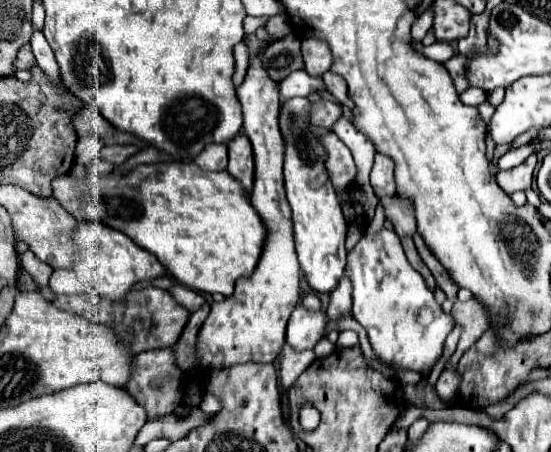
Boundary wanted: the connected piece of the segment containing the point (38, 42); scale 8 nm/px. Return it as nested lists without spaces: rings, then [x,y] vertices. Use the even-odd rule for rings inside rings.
[[[33,32],[33,38],[31,38],[31,48],[33,48],[33,54],[35,54],[35,58],[37,58],[37,66],[47,74],[47,78],[55,84],[55,86],[59,86],[61,84],[61,76],[59,76],[59,66],[57,66],[57,60],[55,60],[55,56],[53,56],[53,50],[51,50],[51,46],[47,44],[47,40],[45,40],[45,36],[43,36],[43,32]]]

